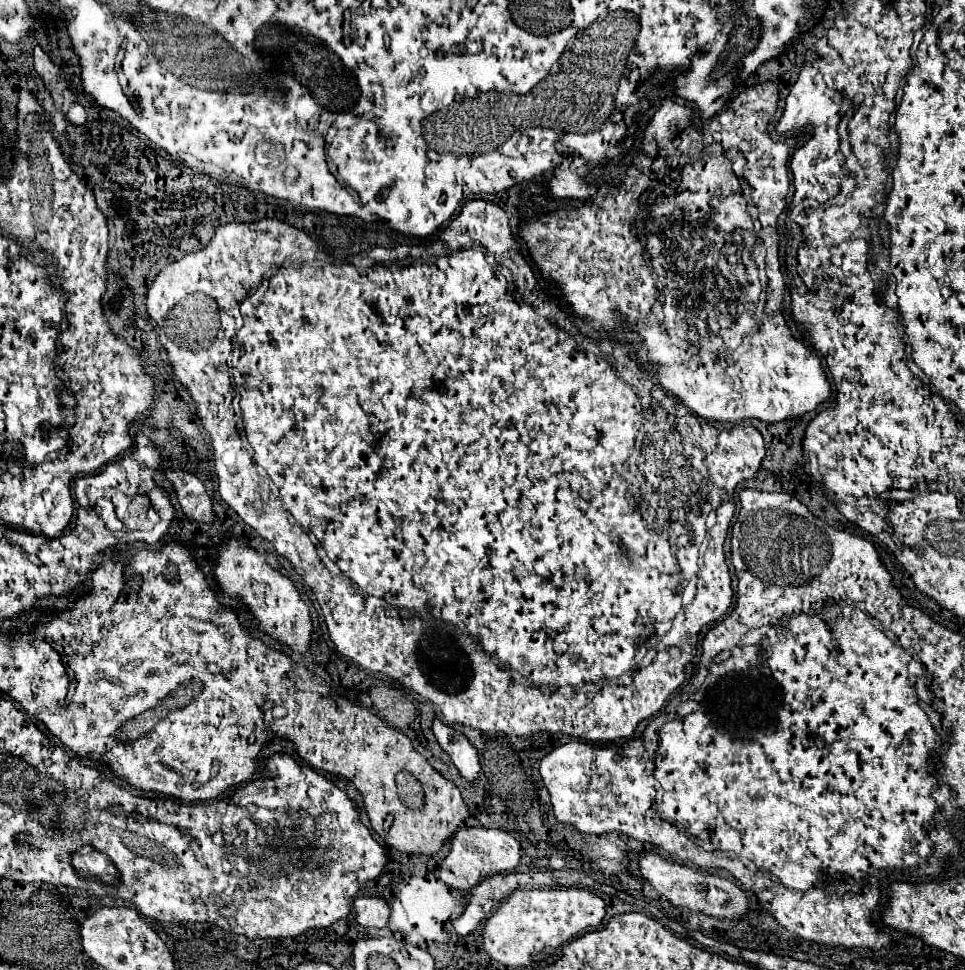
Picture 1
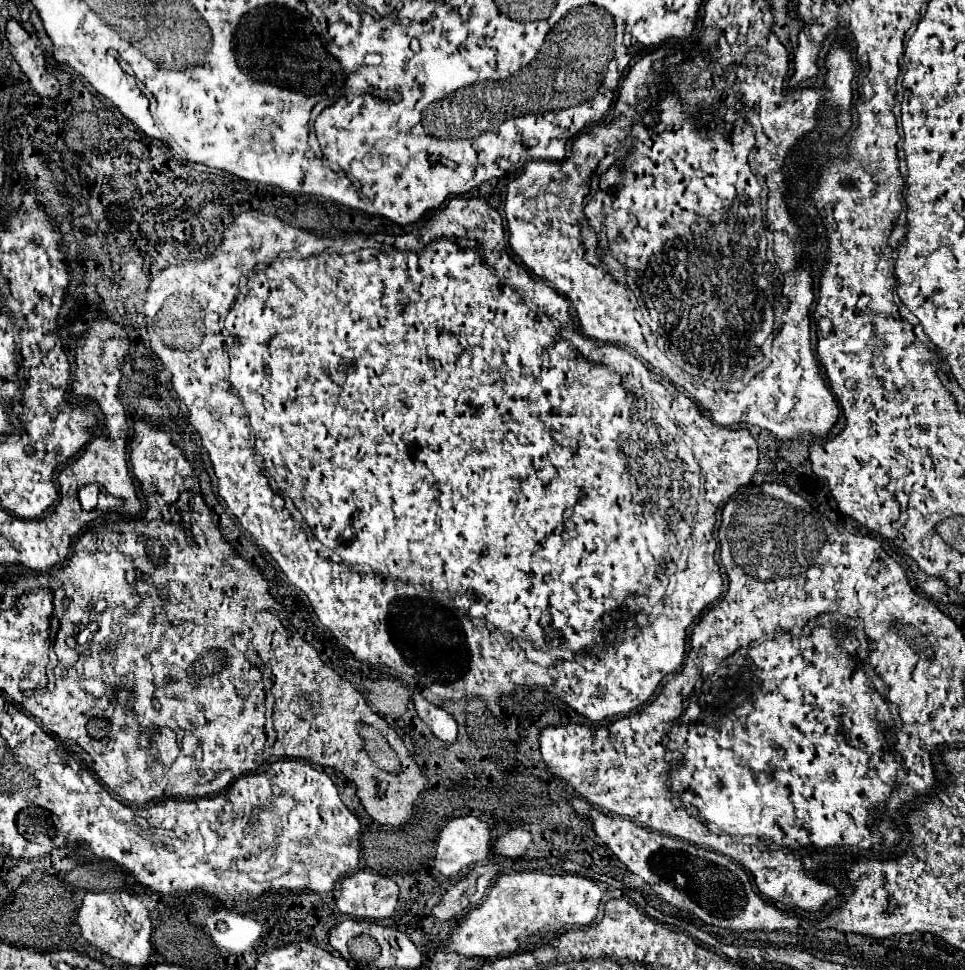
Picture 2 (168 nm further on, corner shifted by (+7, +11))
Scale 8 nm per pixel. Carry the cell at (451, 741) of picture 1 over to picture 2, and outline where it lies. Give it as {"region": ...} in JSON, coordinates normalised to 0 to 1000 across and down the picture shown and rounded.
{"region":[[[430,715],[428,724],[430,724],[430,732],[432,732],[434,740],[449,753],[449,757],[455,763],[459,763],[463,767],[474,763],[476,753],[474,753],[474,744],[469,742],[469,738],[465,738],[459,730],[449,728],[447,724],[442,724],[436,715]]]}

